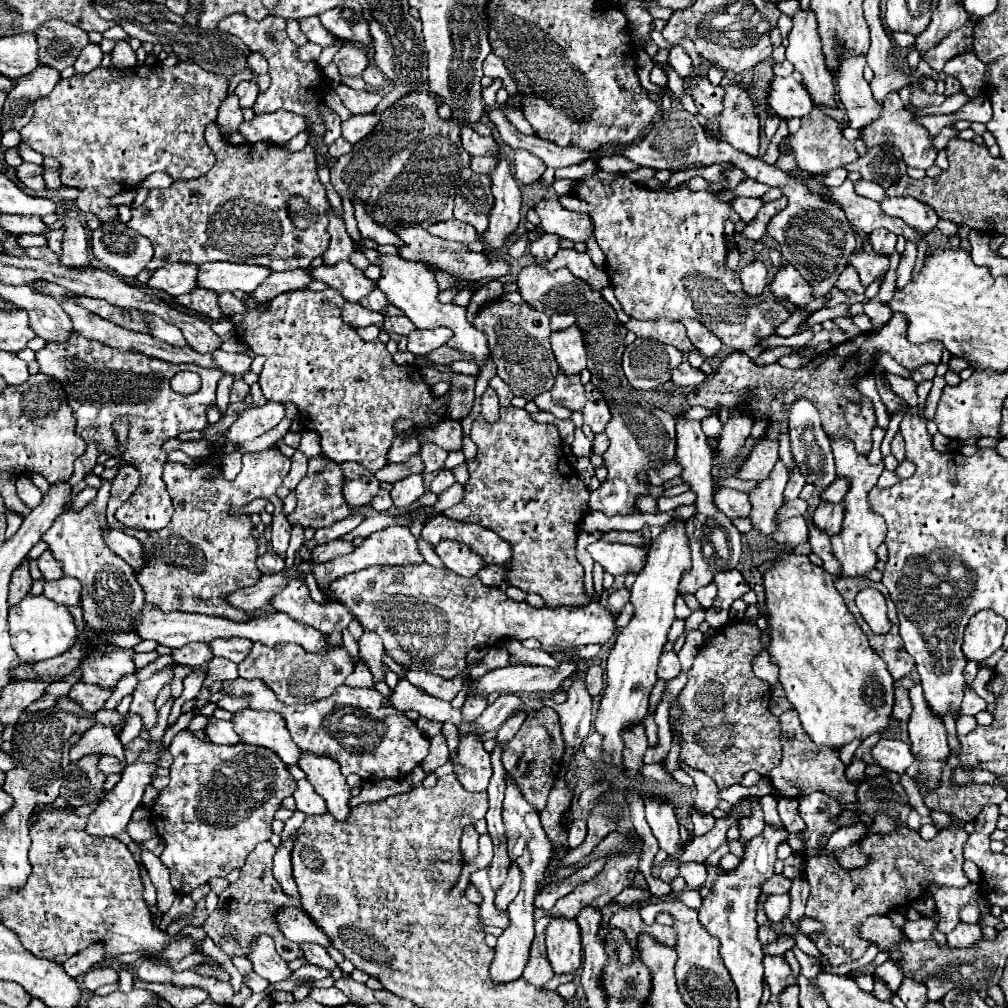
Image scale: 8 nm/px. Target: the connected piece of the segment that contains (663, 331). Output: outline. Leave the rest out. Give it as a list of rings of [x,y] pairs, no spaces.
[[[665,318],[657,320],[630,319],[626,324],[626,330],[634,332],[638,338],[654,338],[664,344],[672,344],[678,348],[684,356],[694,348],[692,342],[686,336],[686,330],[680,322],[668,322]]]

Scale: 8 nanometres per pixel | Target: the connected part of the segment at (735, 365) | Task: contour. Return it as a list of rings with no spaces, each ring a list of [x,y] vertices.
[[[894,314],[892,320],[878,332],[866,332],[860,334],[840,346],[830,348],[824,354],[818,354],[810,360],[808,366],[798,368],[798,370],[788,370],[782,368],[778,362],[768,364],[768,366],[758,366],[754,360],[750,360],[742,352],[732,352],[726,356],[726,360],[718,366],[718,378],[710,378],[710,382],[704,382],[702,388],[696,390],[696,394],[688,394],[686,400],[690,406],[704,406],[704,408],[722,408],[726,406],[728,410],[740,408],[740,410],[750,410],[756,418],[770,416],[772,422],[766,428],[766,436],[772,440],[778,440],[780,432],[788,432],[788,410],[790,404],[804,396],[808,398],[820,412],[822,418],[822,428],[830,438],[848,438],[856,444],[858,454],[868,454],[872,448],[872,438],[870,432],[876,426],[876,416],[874,416],[874,406],[872,402],[862,396],[862,404],[852,404],[850,400],[844,398],[842,390],[846,386],[858,384],[858,380],[866,374],[872,374],[874,360],[880,350],[888,352],[898,364],[910,364],[912,368],[918,368],[922,364],[938,364],[942,356],[942,344],[940,342],[924,342],[924,344],[910,344],[906,340],[906,320],[902,314]]]

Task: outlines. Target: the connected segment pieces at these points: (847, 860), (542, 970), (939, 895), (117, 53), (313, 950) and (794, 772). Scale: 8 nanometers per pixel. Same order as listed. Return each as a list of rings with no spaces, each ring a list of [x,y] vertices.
[[[852,842],[846,848],[836,848],[834,858],[840,860],[840,866],[844,870],[856,870],[856,868],[862,868],[864,864],[868,864],[868,854],[864,854],[860,850],[860,842]]]
[[[540,918],[536,920],[536,938],[532,942],[532,954],[528,958],[528,966],[524,968],[524,978],[528,982],[532,982],[534,986],[544,986],[550,978],[554,978],[554,972],[552,968],[548,966],[548,960],[546,960],[546,954],[544,954],[544,932],[546,932],[546,926],[552,918]]]
[[[968,884],[964,888],[940,888],[934,894],[934,902],[938,906],[938,914],[946,914],[946,918],[940,916],[938,928],[940,932],[950,932],[960,922],[960,908],[970,904],[972,896],[978,894],[978,884]]]
[[[116,40],[116,46],[112,50],[112,64],[120,70],[136,66],[136,54],[132,52],[130,44],[124,40]]]
[[[300,944],[300,948],[302,948],[304,958],[308,960],[308,964],[314,964],[314,966],[332,970],[332,978],[334,980],[340,980],[342,978],[342,972],[338,970],[336,962],[328,956],[328,952],[324,950],[324,946],[320,946],[320,944]]]
[[[796,710],[784,712],[778,720],[780,720],[780,728],[782,728],[780,742],[784,746],[784,756],[782,756],[780,766],[776,766],[770,772],[770,784],[782,796],[788,796],[788,798],[802,798],[802,796],[808,796],[808,794],[820,790],[820,792],[836,798],[838,802],[854,804],[858,784],[854,784],[846,778],[846,774],[844,774],[846,766],[840,760],[840,750],[828,750],[828,746],[816,746],[808,738],[808,734],[802,730]]]

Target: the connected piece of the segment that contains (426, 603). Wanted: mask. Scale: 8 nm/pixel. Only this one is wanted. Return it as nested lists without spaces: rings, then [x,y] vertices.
[[[430,564],[420,566],[370,566],[360,572],[338,578],[330,586],[334,598],[350,608],[362,628],[380,634],[384,640],[386,654],[398,664],[410,670],[424,670],[442,678],[458,676],[466,666],[466,654],[480,644],[494,646],[504,638],[536,638],[544,648],[578,648],[586,644],[604,644],[614,632],[614,614],[600,602],[590,602],[584,606],[558,606],[558,608],[532,608],[526,602],[514,602],[504,592],[492,586],[484,586],[478,576],[462,578],[452,570],[438,570]]]

